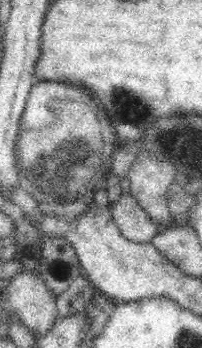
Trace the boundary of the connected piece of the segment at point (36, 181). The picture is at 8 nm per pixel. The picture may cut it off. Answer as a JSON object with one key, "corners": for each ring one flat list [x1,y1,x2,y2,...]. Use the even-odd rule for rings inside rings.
{"corners":[[35,81,29,90,20,120,20,137,17,155,18,185,33,196,42,206,57,203,73,203,83,192,93,188,96,182,110,171,112,155,116,152,116,131,108,119,105,108,80,88,56,81]]}

